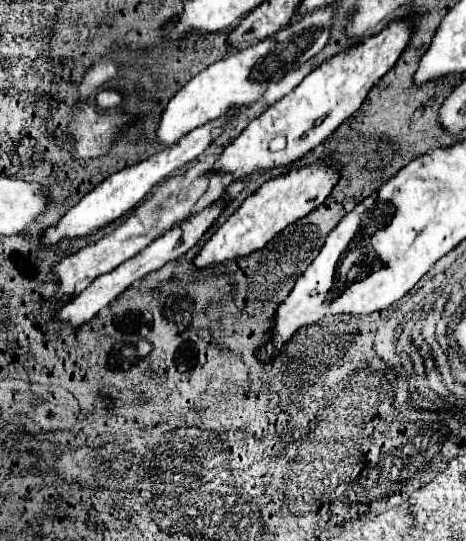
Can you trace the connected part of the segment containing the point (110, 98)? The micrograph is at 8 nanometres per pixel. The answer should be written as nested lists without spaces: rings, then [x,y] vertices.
[[[114,89],[102,91],[102,93],[98,93],[98,97],[96,97],[96,103],[98,103],[100,109],[114,109],[114,107],[122,105],[122,101],[124,101],[124,97],[122,97],[118,91],[114,91]]]

